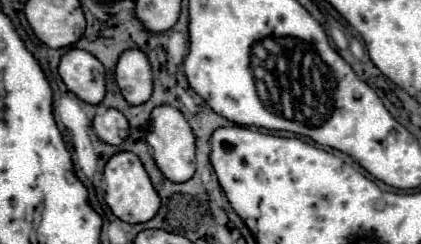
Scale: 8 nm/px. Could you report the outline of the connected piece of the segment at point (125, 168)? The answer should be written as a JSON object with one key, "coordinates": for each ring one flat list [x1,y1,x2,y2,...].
{"coordinates":[[118,152,114,154,104,168,104,182,106,182,106,192,104,192,104,200,108,204,108,208,122,220,128,224,142,224,154,218,154,214,160,208,160,198,156,194,156,190,152,188,152,182,142,166,142,162,138,160,136,154,132,152]]}

